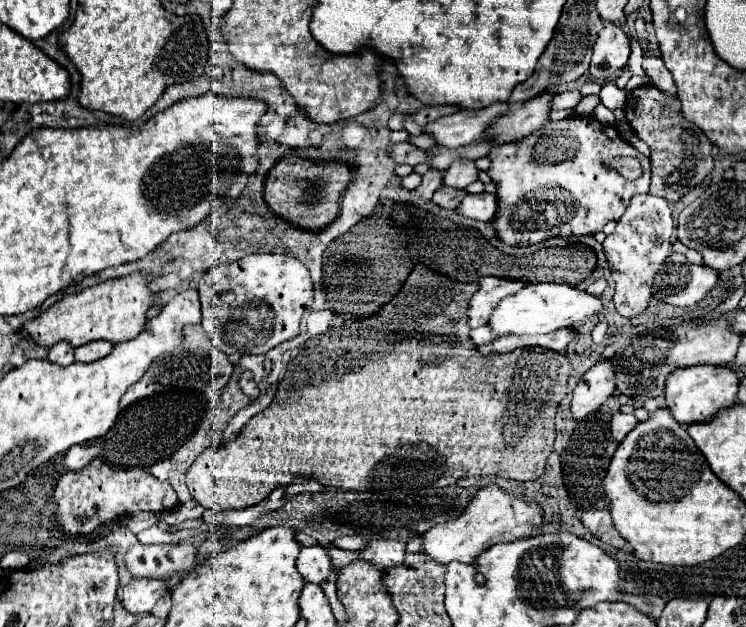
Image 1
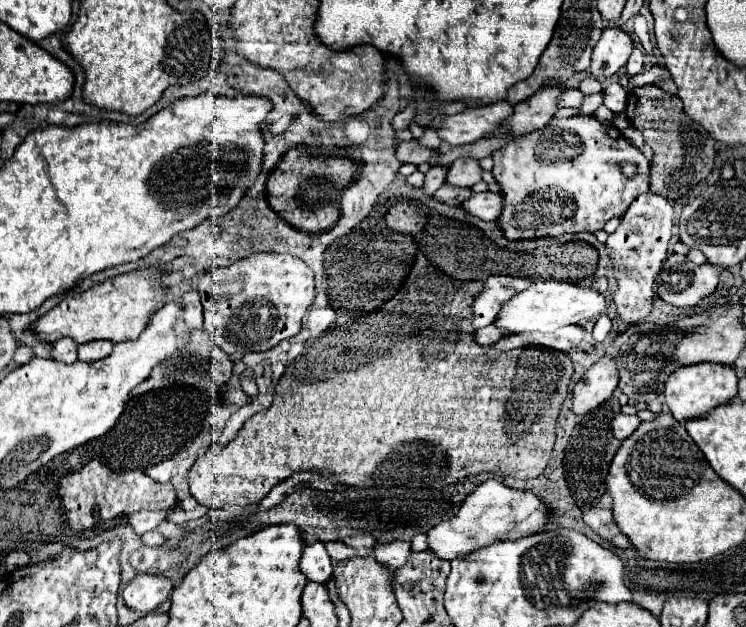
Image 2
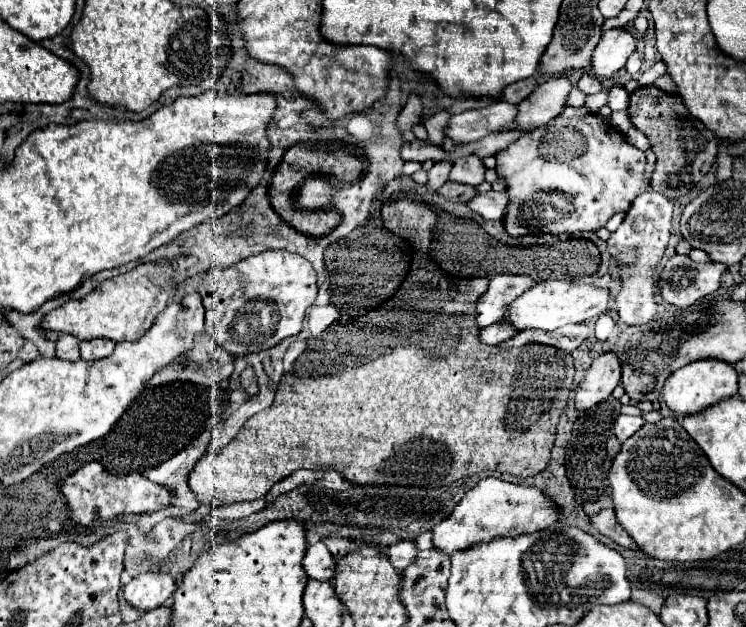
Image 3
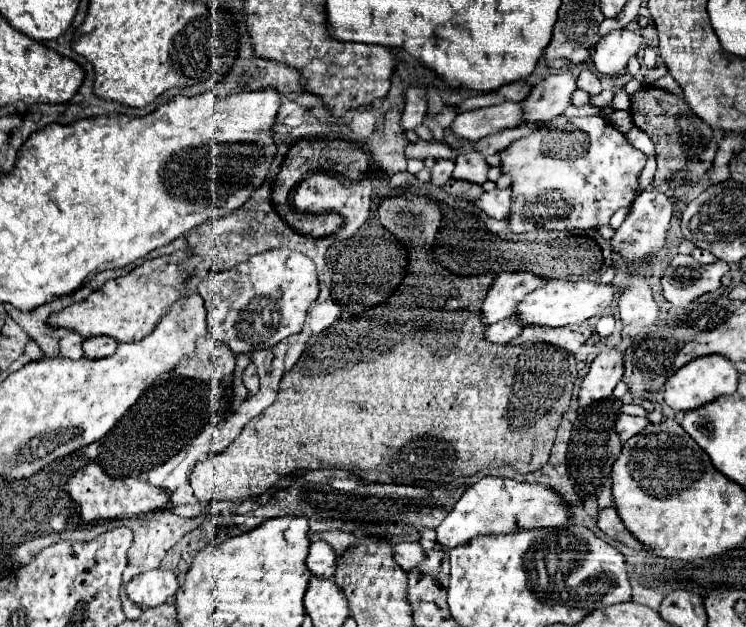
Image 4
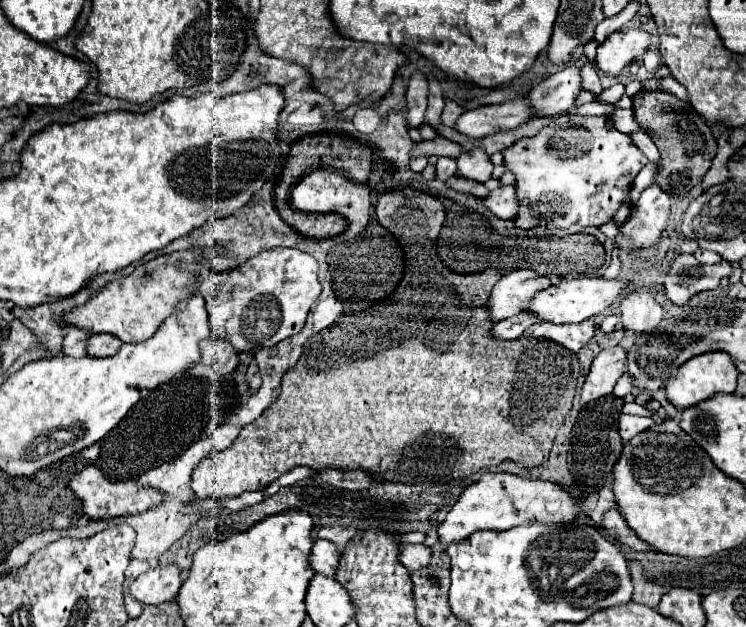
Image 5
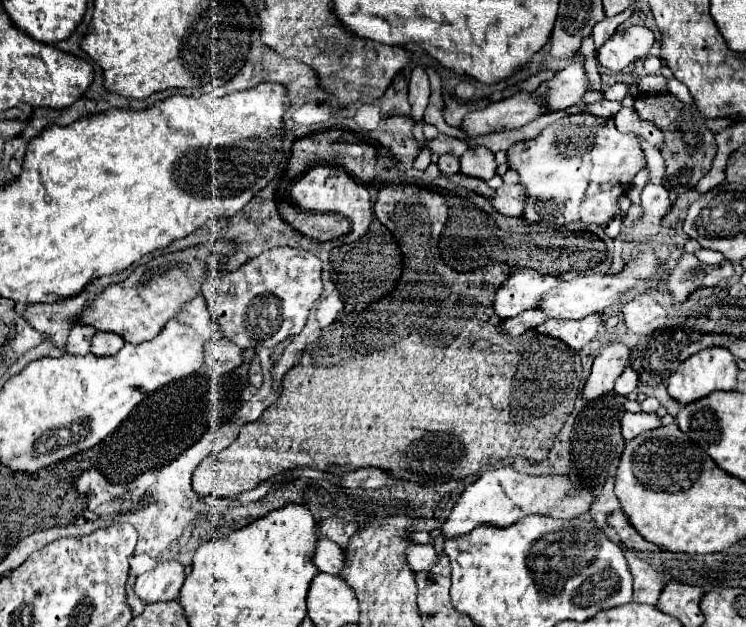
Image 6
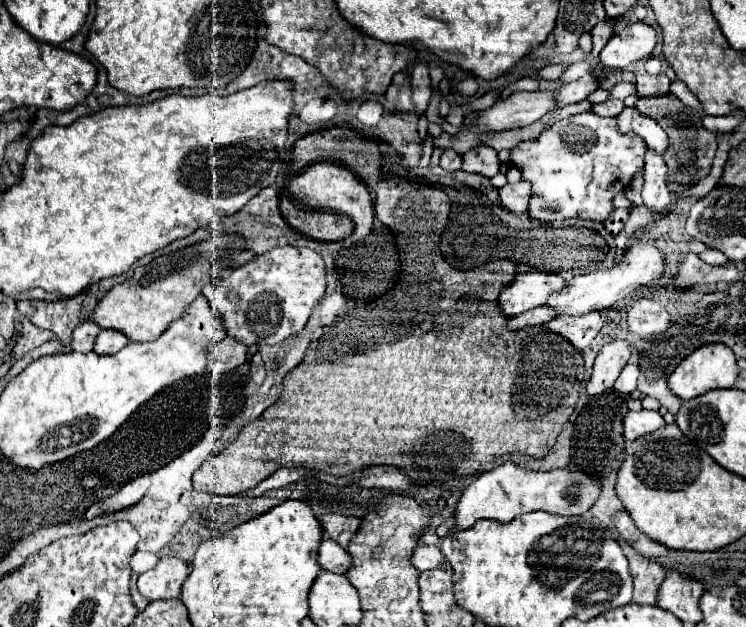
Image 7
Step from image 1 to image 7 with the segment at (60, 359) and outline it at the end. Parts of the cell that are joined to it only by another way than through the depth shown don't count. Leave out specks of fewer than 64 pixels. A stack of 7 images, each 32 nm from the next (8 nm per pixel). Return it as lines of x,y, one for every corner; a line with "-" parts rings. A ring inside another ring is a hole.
82,322
78,328
74,328
72,340
70,340
70,348
72,352
90,352
94,346
94,338
98,336
98,328
92,322

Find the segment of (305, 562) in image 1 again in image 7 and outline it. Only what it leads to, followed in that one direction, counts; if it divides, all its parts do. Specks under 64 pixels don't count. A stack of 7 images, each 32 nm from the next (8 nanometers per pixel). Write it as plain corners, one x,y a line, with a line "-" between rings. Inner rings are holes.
326,538
318,548
318,564
328,572
344,574
344,570
350,568
350,554
338,542

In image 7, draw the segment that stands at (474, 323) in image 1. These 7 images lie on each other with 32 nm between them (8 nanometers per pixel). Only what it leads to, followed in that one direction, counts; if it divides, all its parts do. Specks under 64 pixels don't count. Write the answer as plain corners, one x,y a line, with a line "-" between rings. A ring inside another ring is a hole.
518,272
514,280
498,294
498,308
504,316
516,316
530,308
542,306
546,294
560,290
564,278
560,274
546,272

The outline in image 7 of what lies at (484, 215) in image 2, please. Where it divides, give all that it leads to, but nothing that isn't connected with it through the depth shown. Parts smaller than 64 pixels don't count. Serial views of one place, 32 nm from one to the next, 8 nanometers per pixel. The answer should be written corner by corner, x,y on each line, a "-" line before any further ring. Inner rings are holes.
526,182
504,184
498,190
498,206
504,208
506,212
512,212
512,214
526,212
528,200
530,200
530,186
526,186

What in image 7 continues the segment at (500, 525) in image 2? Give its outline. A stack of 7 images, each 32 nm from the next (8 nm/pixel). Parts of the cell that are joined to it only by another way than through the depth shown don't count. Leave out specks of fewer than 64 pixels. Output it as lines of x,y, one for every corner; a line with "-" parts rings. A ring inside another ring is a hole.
506,462
494,470
482,472
462,492
458,506
452,514
456,524
450,534
464,532
482,518
506,524
506,522
512,522
514,518
518,518
526,512
534,512
534,510
544,510
544,512
550,512
556,516
580,516
592,508
592,504
596,502
598,496
600,496
600,480
590,478
588,474
584,474
580,470
566,468
566,470
552,470
552,472
528,472
528,470
514,466
512,462

